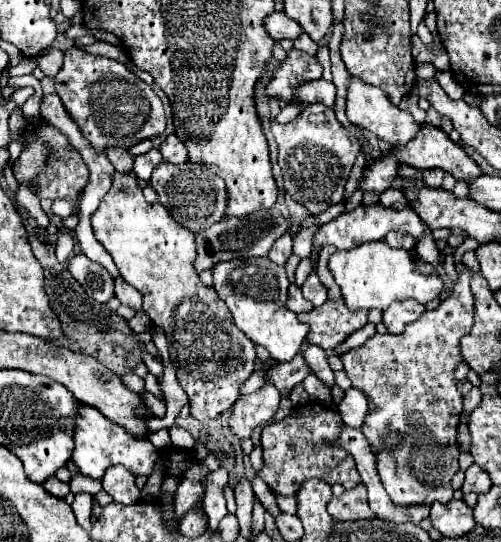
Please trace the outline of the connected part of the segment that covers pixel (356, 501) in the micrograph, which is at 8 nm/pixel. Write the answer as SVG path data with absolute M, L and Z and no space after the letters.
M358 483L354 489L344 491L340 495L340 505L334 505L334 497L332 497L332 501L328 503L328 511L338 521L358 521L358 519L372 519L374 517L372 509L368 507L364 483Z

